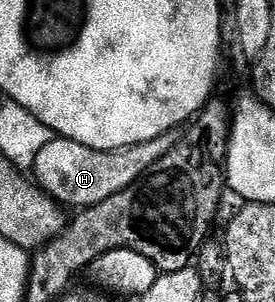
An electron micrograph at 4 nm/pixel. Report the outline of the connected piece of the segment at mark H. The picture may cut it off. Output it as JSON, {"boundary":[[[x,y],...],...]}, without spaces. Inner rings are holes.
{"boundary":[[[171,134],[160,135],[154,141],[124,147],[120,151],[99,151],[90,149],[78,141],[53,137],[37,155],[34,166],[39,186],[53,200],[69,203],[75,209],[97,207],[102,201],[122,193],[129,185],[137,182],[155,165],[163,155],[171,151],[174,139]]]}

